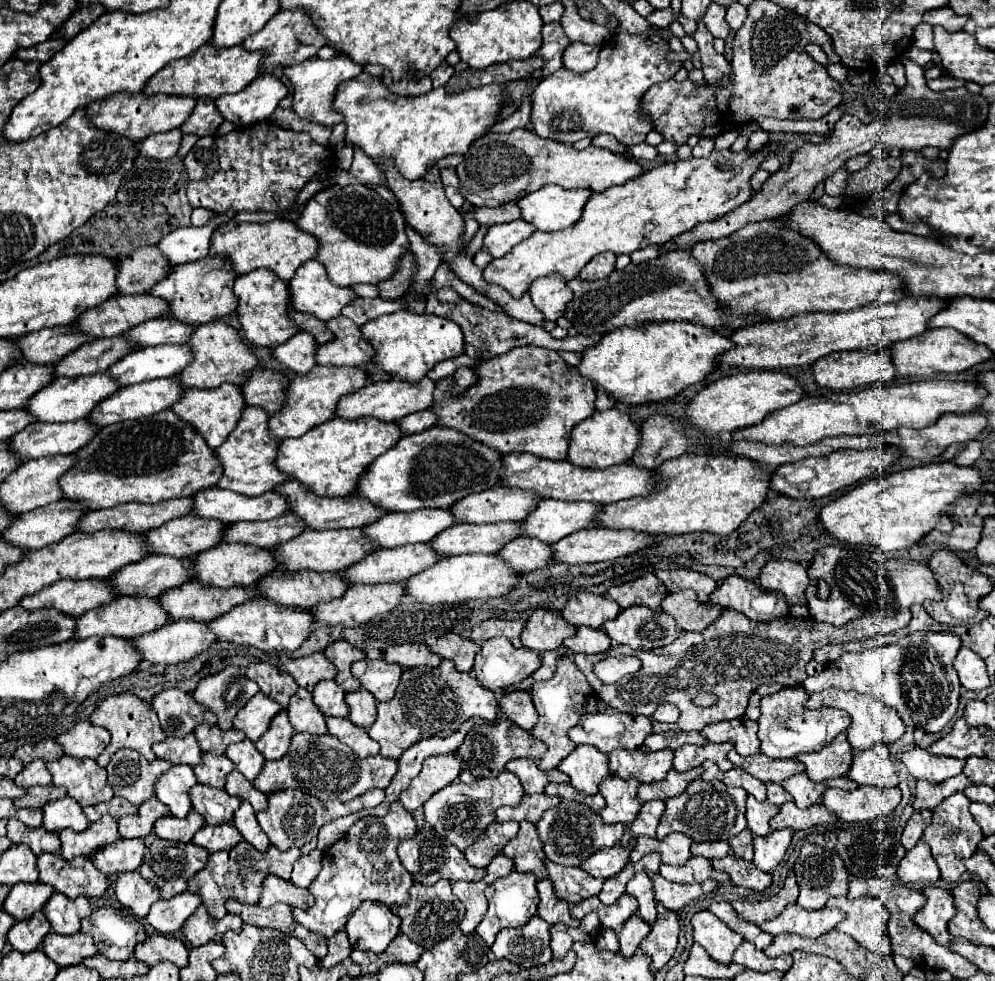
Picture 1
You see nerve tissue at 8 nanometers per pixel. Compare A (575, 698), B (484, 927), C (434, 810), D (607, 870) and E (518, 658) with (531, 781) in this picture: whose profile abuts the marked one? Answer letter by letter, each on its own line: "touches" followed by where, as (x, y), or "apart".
A: touches (543, 770)
B: apart
C: touches (518, 778)
D: apart
E: apart

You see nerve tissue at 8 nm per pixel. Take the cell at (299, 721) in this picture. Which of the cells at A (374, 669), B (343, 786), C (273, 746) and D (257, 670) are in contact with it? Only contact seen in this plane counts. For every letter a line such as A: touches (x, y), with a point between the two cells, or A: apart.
A: apart
B: touches (310, 733)
C: touches (289, 722)
D: touches (290, 698)

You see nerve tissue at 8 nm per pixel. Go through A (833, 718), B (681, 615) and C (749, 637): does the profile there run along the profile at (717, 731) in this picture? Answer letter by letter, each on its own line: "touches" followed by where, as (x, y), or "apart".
A: touches (758, 737)
B: apart
C: touches (722, 720)

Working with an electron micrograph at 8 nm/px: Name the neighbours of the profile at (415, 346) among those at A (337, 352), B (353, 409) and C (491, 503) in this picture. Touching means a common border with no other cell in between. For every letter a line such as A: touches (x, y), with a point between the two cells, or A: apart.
A: touches (368, 343)
B: touches (408, 381)
C: apart

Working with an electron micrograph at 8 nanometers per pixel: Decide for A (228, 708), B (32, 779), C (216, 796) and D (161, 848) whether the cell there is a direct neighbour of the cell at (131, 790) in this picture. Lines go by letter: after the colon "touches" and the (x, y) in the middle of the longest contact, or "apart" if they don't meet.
A: apart
B: apart
C: apart
D: apart

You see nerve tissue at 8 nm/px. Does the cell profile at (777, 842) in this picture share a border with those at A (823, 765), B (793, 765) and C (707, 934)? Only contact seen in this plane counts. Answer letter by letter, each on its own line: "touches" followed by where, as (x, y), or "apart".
A: apart
B: apart
C: apart

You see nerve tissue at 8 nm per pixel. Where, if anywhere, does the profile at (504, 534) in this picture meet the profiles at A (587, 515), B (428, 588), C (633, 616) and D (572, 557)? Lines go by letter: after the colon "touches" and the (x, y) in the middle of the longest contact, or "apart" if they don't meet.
A: touches (519, 528)
B: touches (468, 553)
C: apart
D: apart

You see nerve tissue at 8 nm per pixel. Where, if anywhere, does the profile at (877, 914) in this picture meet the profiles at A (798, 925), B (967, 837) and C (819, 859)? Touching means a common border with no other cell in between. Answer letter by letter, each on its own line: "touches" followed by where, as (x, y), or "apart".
A: touches (837, 909)
B: apart
C: touches (834, 896)

